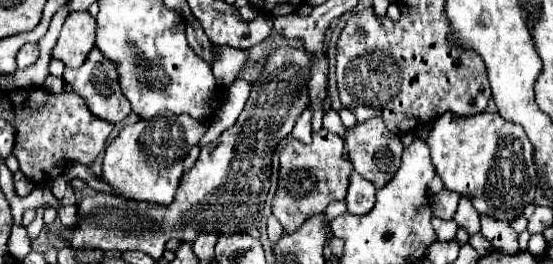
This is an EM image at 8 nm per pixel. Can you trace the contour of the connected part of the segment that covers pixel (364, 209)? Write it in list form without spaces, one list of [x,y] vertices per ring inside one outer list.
[[[352,171],[350,173],[348,193],[346,193],[348,205],[354,207],[352,213],[368,213],[368,209],[372,209],[374,195],[376,195],[374,185],[370,185],[370,181],[366,181],[362,175],[358,175],[356,171]]]

